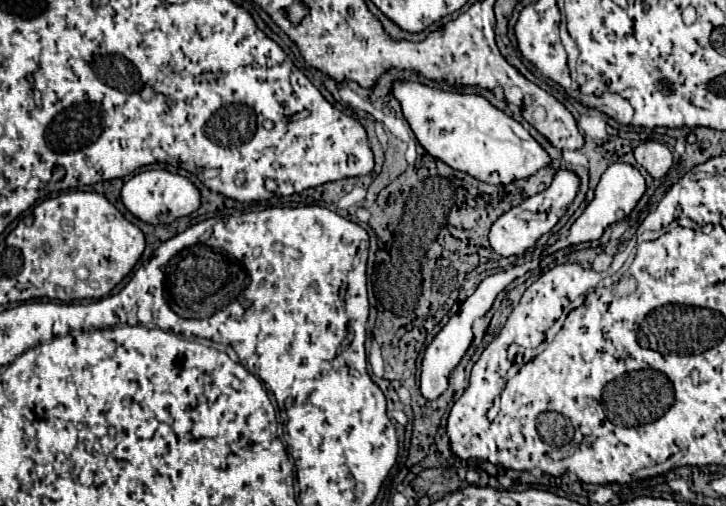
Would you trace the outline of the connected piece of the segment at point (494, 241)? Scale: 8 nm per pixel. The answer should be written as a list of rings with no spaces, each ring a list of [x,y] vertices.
[[[558,171],[548,189],[524,199],[521,204],[506,213],[502,213],[492,223],[490,233],[488,233],[490,247],[502,257],[522,255],[528,247],[532,247],[544,233],[548,233],[558,223],[558,211],[566,209],[574,201],[574,197],[578,193],[578,185],[580,185],[580,179],[574,173]]]

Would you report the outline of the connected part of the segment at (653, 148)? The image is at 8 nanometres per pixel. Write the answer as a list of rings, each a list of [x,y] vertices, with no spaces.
[[[646,141],[642,145],[636,147],[634,151],[636,161],[654,177],[660,179],[668,173],[668,169],[672,167],[672,153],[668,151],[668,147],[656,143],[656,141]]]

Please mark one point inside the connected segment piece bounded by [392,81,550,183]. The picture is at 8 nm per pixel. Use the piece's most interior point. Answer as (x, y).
(475, 137)

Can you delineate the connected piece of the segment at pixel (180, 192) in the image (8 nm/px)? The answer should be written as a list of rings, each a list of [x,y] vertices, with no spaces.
[[[150,169],[150,171],[136,173],[134,177],[130,177],[124,183],[124,187],[120,191],[120,197],[122,197],[124,207],[134,217],[138,217],[144,223],[152,223],[152,225],[172,223],[178,217],[190,215],[200,205],[198,189],[186,177],[182,177],[178,173],[170,173],[166,169]]]

